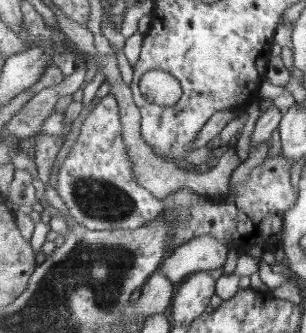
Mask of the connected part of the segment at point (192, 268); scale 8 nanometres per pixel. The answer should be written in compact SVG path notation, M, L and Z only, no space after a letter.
M215 236L196 237L172 252L158 271L164 271L172 282L181 284L193 273L222 268L228 260L228 250L229 246Z

